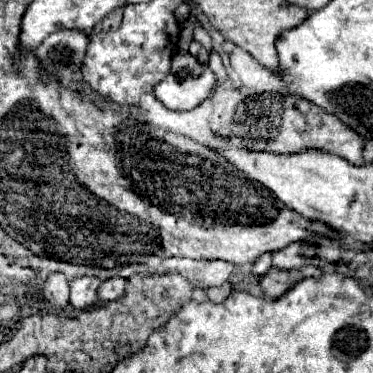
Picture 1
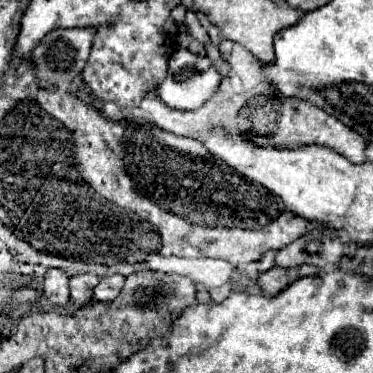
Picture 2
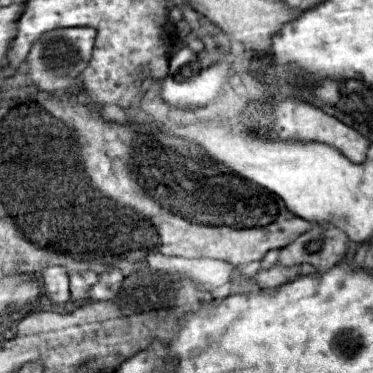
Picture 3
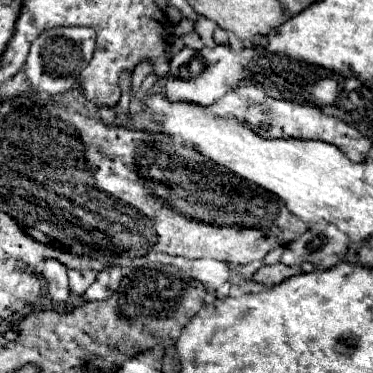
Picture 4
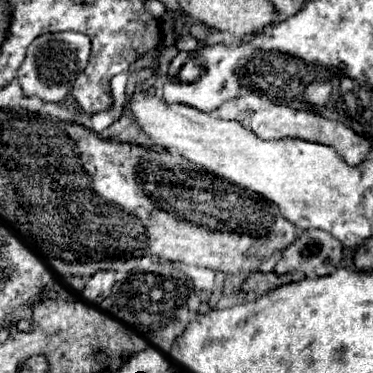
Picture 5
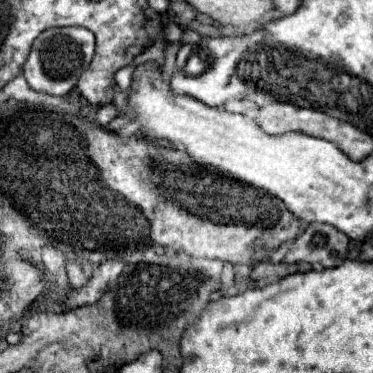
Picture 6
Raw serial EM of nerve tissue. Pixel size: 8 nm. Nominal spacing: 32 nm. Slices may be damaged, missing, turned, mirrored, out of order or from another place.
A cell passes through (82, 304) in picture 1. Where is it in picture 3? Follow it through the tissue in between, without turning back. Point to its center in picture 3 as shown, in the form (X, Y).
(81, 283)

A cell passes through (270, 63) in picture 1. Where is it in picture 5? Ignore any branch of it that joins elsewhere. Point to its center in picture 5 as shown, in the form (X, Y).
(226, 6)

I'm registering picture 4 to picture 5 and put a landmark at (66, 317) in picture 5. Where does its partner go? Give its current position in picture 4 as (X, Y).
(55, 329)

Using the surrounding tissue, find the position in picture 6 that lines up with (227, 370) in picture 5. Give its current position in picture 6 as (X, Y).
(242, 352)

